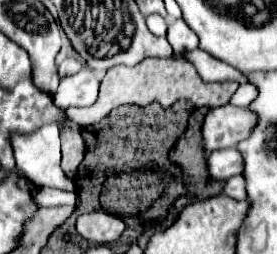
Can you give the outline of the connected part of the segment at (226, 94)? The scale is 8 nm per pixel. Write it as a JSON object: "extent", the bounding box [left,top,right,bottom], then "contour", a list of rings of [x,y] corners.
{"extent":[64,55,239,127],"contour":[[[175,55],[171,59],[147,57],[141,63],[137,63],[135,67],[117,65],[113,69],[109,69],[105,79],[101,81],[99,99],[89,107],[69,107],[67,109],[69,119],[64,124],[70,127],[95,125],[101,119],[105,119],[113,109],[117,109],[121,105],[133,104],[145,107],[151,101],[157,101],[163,107],[169,107],[179,99],[191,99],[195,103],[195,107],[205,107],[205,105],[207,107],[219,107],[219,105],[227,105],[229,103],[229,99],[237,91],[237,87],[239,85],[233,83],[233,81],[227,81],[227,83],[205,83],[199,77],[195,65],[191,61],[187,61],[183,55]]]}

